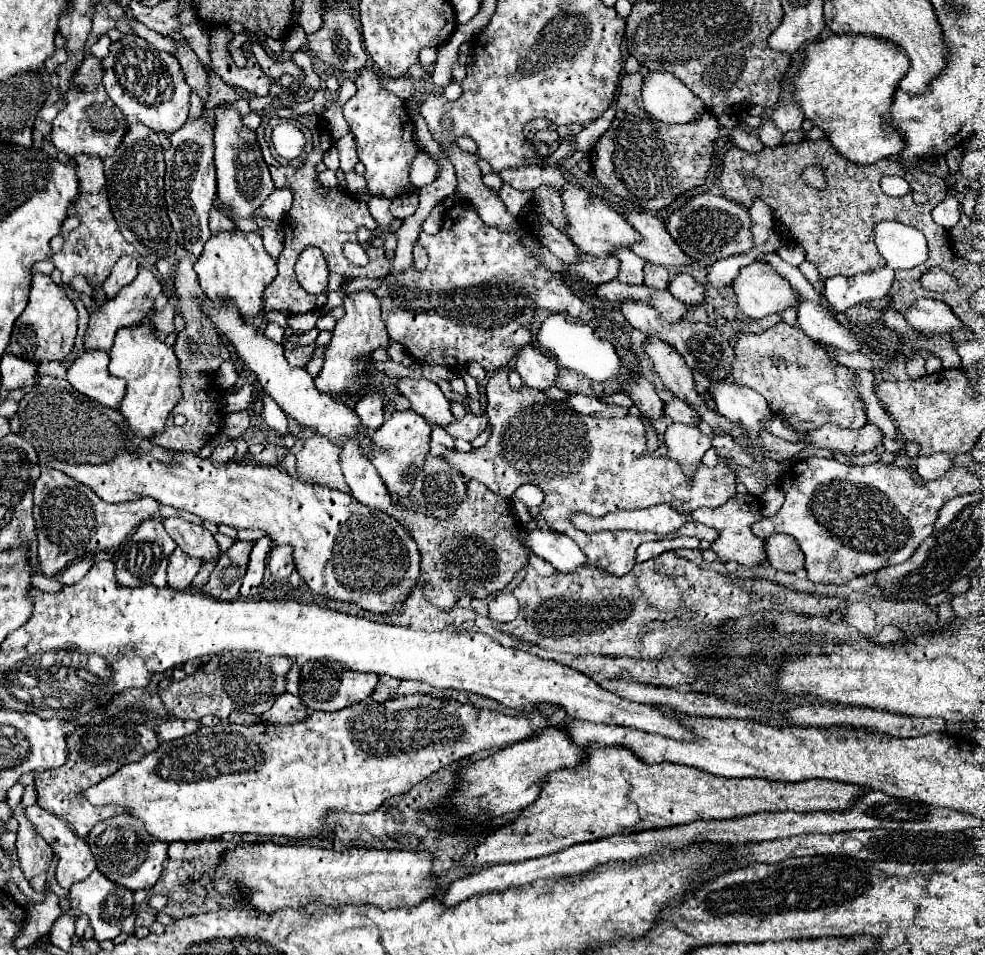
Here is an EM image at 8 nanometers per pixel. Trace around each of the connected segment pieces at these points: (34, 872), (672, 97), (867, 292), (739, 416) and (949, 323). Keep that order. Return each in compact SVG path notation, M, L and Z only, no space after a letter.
M22 805L14 809L14 819L18 819L18 839L16 839L16 851L18 851L18 867L22 869L24 877L30 881L38 877L40 873L46 873L52 861L52 849L50 845L38 837L34 831L34 825L26 819Z
M648 71L642 83L644 109L664 123L688 123L698 117L704 103L670 73Z
M890 267L856 277L836 275L826 279L826 299L838 315L844 315L850 307L862 301L882 299L890 289L892 279L894 279L894 271Z
M714 381L708 385L708 393L716 401L720 415L734 423L744 423L754 431L758 431L760 421L770 413L766 399L746 385Z
M918 299L904 317L916 331L924 335L950 335L964 329L964 323L952 313L952 309L936 299Z

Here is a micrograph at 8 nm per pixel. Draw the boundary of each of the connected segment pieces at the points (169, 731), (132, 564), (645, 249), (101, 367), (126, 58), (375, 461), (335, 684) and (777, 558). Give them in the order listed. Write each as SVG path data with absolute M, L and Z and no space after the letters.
M168 719L164 723L160 723L158 727L158 737L160 741L172 741L172 739L180 739L184 735L194 733L200 727L198 721L182 721L182 719Z
M152 517L136 527L136 533L130 535L118 549L116 557L116 579L124 587L142 587L142 585L154 585L164 587L166 585L166 565L170 553L176 549L176 543L168 537L162 521L158 517Z
M626 213L624 219L634 225L634 229L640 233L642 241L638 245L630 245L630 249L656 265L662 267L676 267L676 265L690 265L692 259L682 253L682 249L674 243L674 239L668 235L664 223L654 217L652 213Z
M88 349L68 367L68 383L82 395L104 403L108 407L118 407L124 397L126 381L112 377L108 373L110 357L106 351Z
M122 35L110 45L110 55L102 59L104 89L114 105L134 121L150 127L156 133L174 133L188 119L190 87L184 81L184 73L176 57L152 49L138 35Z
M412 409L410 411L394 411L388 421L372 435L372 447L368 453L368 459L376 467L378 475L384 479L388 493L392 499L404 499L408 497L414 479L424 467L424 457L428 453L430 443L430 425Z
M308 661L300 669L300 699L312 711L340 711L352 707L358 701L364 701L374 691L378 675L358 673L344 667L338 667L334 661Z
M772 535L764 541L764 551L768 563L778 571L792 573L796 567L804 565L804 555L800 553L800 547L794 537L788 535Z

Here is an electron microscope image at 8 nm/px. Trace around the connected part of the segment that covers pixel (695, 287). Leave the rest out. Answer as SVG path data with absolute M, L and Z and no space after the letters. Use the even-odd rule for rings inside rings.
M680 273L676 275L670 285L668 285L668 291L674 295L674 297L680 297L680 301L684 301L686 305L698 305L704 301L704 287L698 285L690 275L686 273Z

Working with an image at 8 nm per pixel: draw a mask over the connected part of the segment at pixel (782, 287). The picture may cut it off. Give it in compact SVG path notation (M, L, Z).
M754 261L740 269L736 281L732 281L732 289L738 309L750 319L780 313L786 307L794 307L798 301L798 293L790 283L764 261Z

